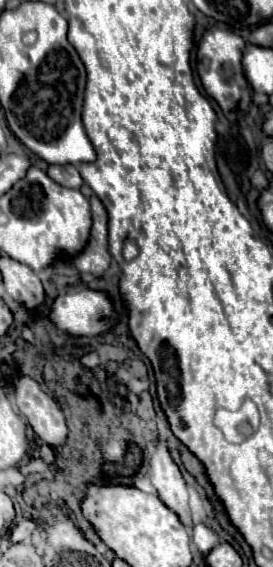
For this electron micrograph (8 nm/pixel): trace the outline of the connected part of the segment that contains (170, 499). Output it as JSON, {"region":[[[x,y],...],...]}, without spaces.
{"region":[[[165,439],[157,441],[157,449],[151,457],[151,483],[157,489],[161,501],[179,515],[179,519],[183,521],[183,525],[191,525],[191,511],[187,505],[187,485],[183,481],[183,475],[179,471],[179,465],[173,461],[171,453],[169,453],[169,443]]]}

